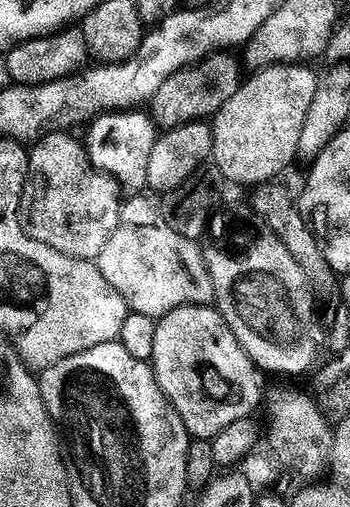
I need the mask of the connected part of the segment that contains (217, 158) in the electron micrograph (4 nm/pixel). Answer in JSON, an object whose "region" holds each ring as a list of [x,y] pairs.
{"region":[[[277,64],[275,66],[262,66],[255,72],[243,79],[240,87],[234,92],[234,96],[230,96],[230,100],[226,100],[226,104],[222,104],[222,108],[218,108],[218,112],[213,114],[210,119],[212,128],[212,152],[210,155],[211,161],[219,168],[220,174],[229,183],[241,182],[247,188],[255,187],[261,182],[273,181],[277,176],[283,175],[284,170],[293,165],[296,157],[296,148],[298,146],[298,136],[300,136],[302,129],[302,122],[305,119],[306,111],[309,110],[310,100],[313,99],[316,81],[318,79],[317,71],[311,70],[311,65],[308,64]]]}

